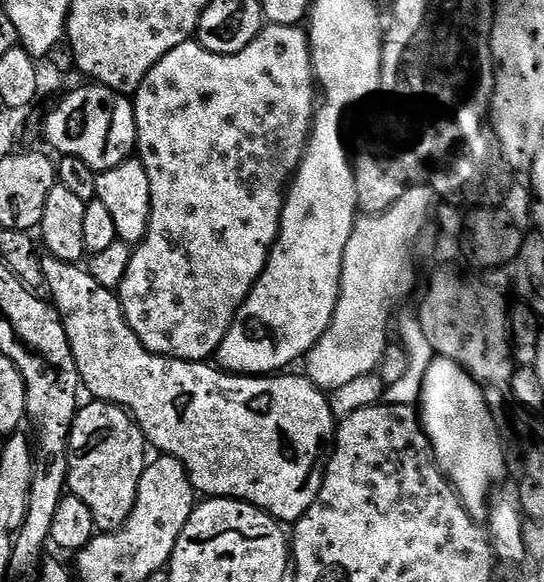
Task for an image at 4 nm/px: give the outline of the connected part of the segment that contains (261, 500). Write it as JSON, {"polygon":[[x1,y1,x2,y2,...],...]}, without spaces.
{"polygon":[[50,257,42,260,43,282,46,294,50,302,59,313,59,320,63,322,63,329,67,334,67,341,71,346,71,356,75,362,75,373,78,382,88,391,90,398,104,403,116,403,131,416,138,434,143,435,156,447,156,452,164,455,171,455,183,467,187,482,193,488,196,487,203,497,222,497,224,499,239,499,243,503,252,503,259,511,264,511,272,519,280,524,294,524,307,511,309,505,315,500,316,488,307,487,311,474,315,471,315,462,319,459,319,446,323,443,323,423,319,420,319,410,322,412,325,407,324,392,307,379,303,373,298,375,287,375,291,373,276,373,274,375,233,375,230,371,224,371,210,362,200,361,194,363,188,359,170,359,164,355,154,355,146,351,139,343,139,338,127,327,123,320,123,312,119,310,119,300,116,292,109,288,102,287,90,276,82,266,66,263,60,259]]}

